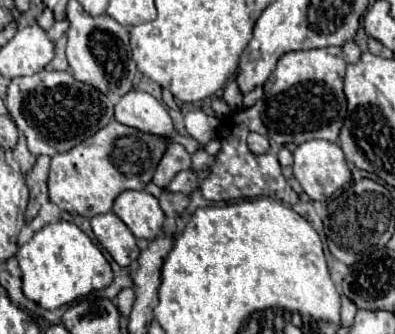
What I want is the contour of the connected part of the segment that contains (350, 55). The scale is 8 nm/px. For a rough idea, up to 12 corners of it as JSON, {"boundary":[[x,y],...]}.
{"boundary":[[354,42],[342,46],[348,64],[358,62],[360,48]]}

